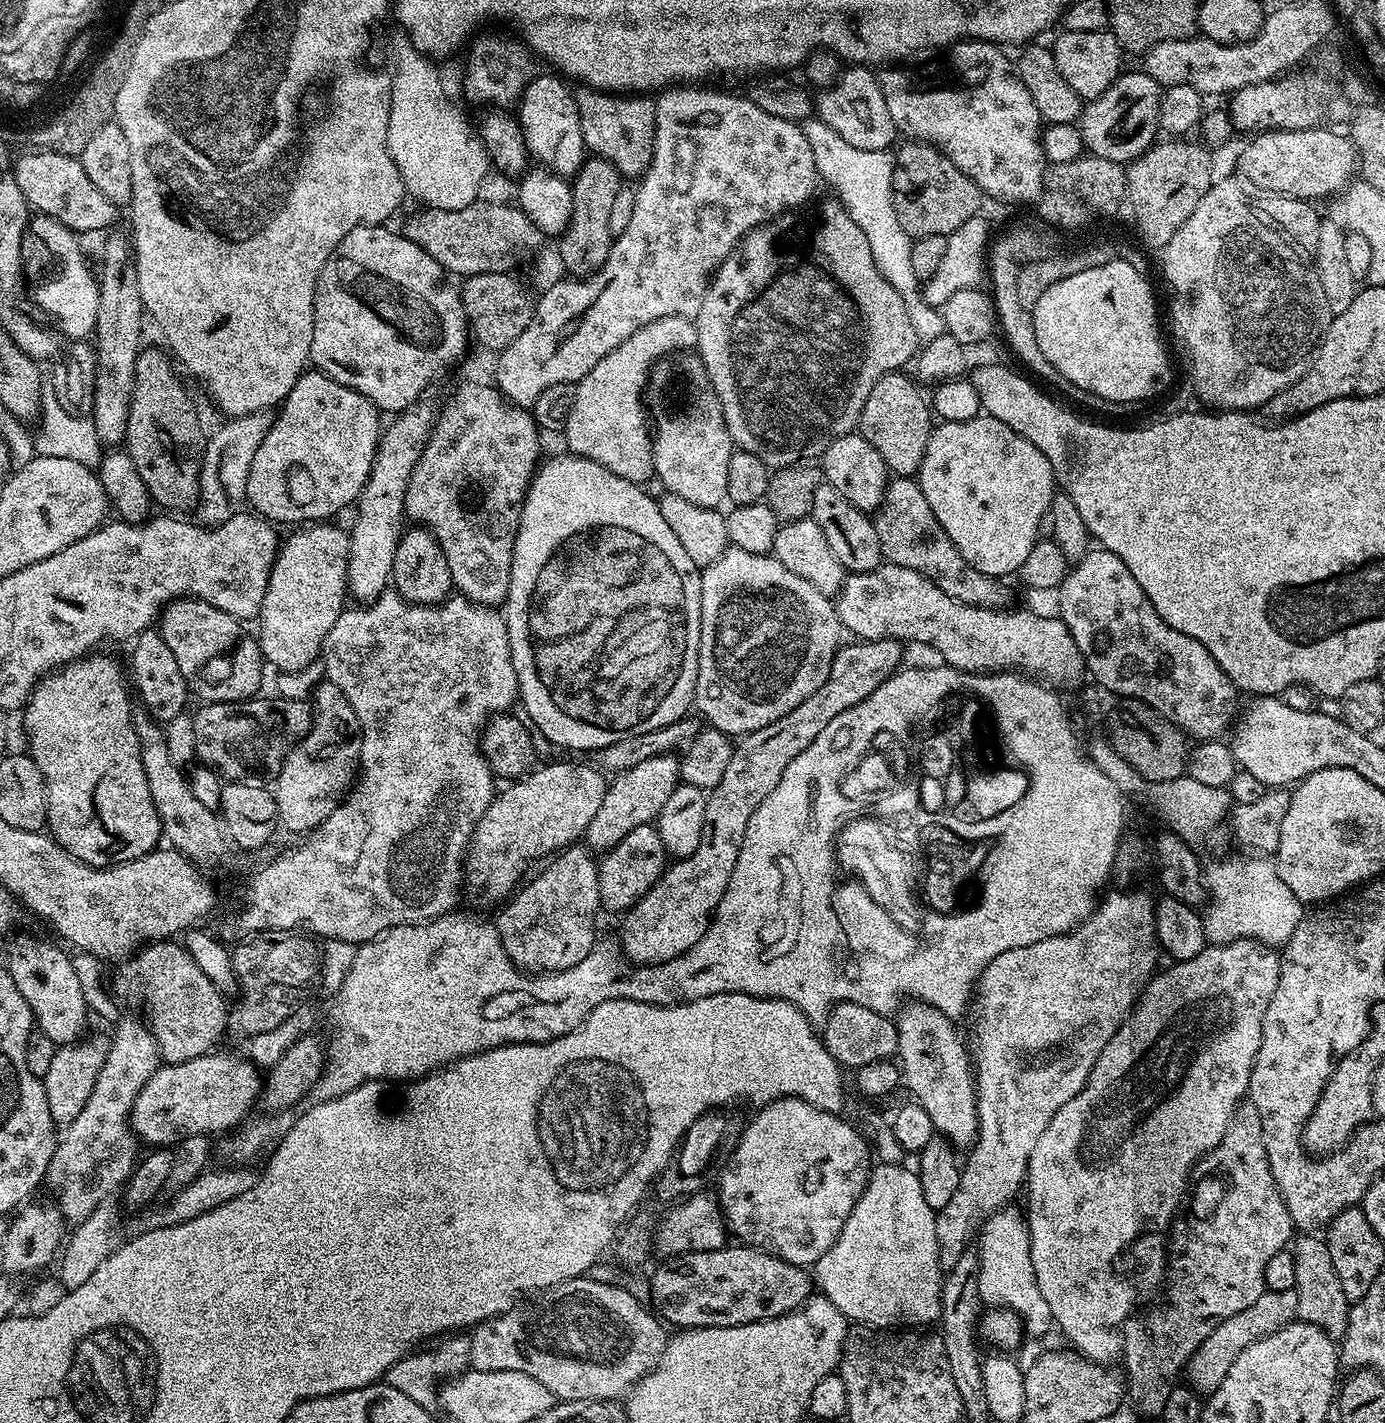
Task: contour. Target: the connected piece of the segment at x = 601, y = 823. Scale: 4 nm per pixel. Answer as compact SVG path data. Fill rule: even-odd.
M672 754L646 758L646 762L638 762L638 766L619 773L609 783L602 806L598 806L598 814L594 814L590 826L586 826L583 843L593 853L603 854L616 846L630 830L636 830L643 824L652 824L662 806L666 806L666 798L670 798L679 780L680 761Z

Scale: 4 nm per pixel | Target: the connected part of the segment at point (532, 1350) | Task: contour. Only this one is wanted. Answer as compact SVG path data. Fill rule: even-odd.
M587 1275L578 1276L574 1280L567 1280L553 1288L545 1288L543 1292L517 1303L516 1307L511 1308L509 1312L495 1316L493 1320L483 1320L480 1324L476 1325L470 1332L472 1341L470 1342L468 1363L477 1372L518 1370L522 1374L530 1374L535 1380L542 1382L542 1386L546 1386L546 1390L550 1390L553 1397L560 1402L565 1400L619 1401L621 1397L632 1391L632 1385L640 1377L647 1374L660 1361L660 1356L664 1353L664 1348L669 1342L669 1337L667 1335L664 1336L664 1331L666 1331L665 1325L647 1307L645 1307L646 1309L644 1307L645 1305L641 1301L633 1298L632 1293L628 1291L627 1287L617 1286L616 1284L604 1284L600 1280L589 1278Z

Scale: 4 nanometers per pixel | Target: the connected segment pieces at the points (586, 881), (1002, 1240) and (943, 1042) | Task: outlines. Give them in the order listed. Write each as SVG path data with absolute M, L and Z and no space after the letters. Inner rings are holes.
M569 846L555 853L544 866L545 868L533 880L525 879L517 887L501 907L505 908L501 910L500 917L495 917L494 920L496 933L499 934L512 965L529 974L561 972L570 966L578 966L578 962L582 962L582 958L586 958L586 954L590 954L598 944L596 911L601 911L602 905L598 890L600 870L593 853L584 846Z
M1005 1206L988 1217L978 1233L978 1251L978 1294L981 1301L988 1308L1009 1308L1017 1312L1029 1337L1044 1336L1048 1331L1053 1331L1050 1306L1046 1306L1042 1290L1038 1290L1034 1266L1030 1262L1030 1238L1025 1213L1021 1209L1019 1212L1016 1206Z
M908 1002L901 1007L894 1023L903 1087L912 1091L911 1099L920 1104L926 1114L930 1114L933 1129L945 1140L960 1150L974 1145L980 1130L974 1065L969 1045L956 1029L957 1021L929 1004Z

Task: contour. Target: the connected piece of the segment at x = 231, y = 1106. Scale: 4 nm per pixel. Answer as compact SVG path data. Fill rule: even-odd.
M213 1050L207 1056L190 1058L190 1062L164 1064L156 1069L146 1086L137 1092L128 1116L137 1141L152 1144L148 1146L174 1146L187 1136L227 1133L245 1119L243 1116L262 1096L261 1069L243 1055L231 1056L220 1051Z

